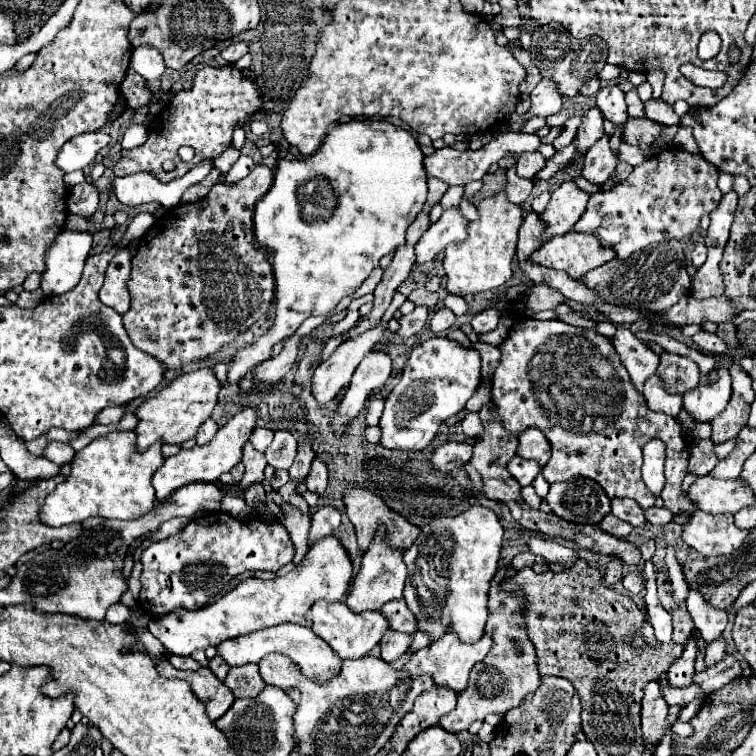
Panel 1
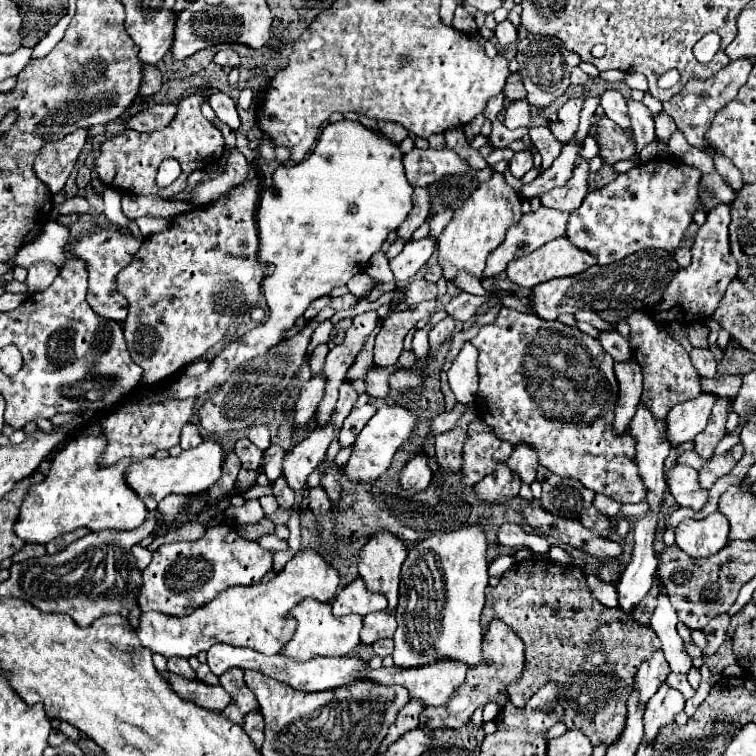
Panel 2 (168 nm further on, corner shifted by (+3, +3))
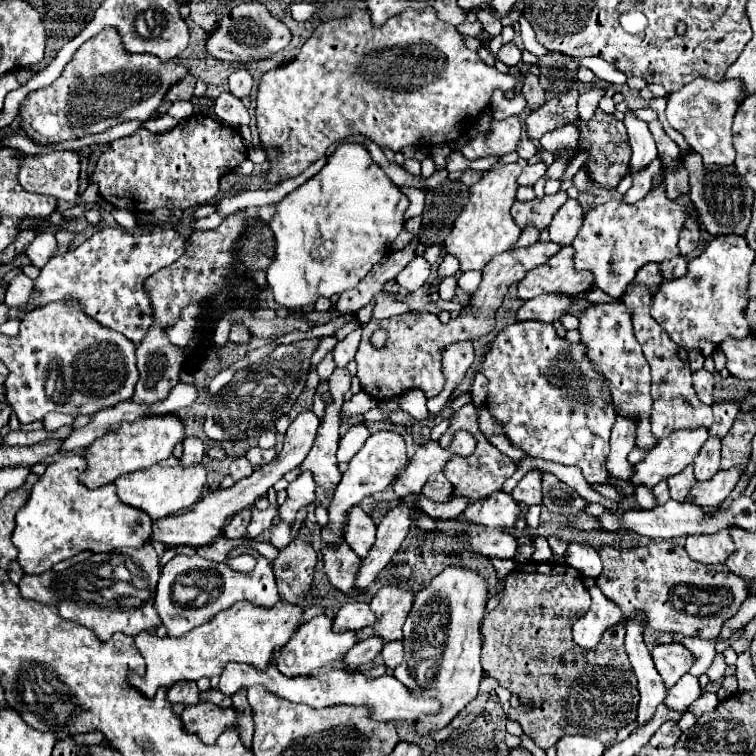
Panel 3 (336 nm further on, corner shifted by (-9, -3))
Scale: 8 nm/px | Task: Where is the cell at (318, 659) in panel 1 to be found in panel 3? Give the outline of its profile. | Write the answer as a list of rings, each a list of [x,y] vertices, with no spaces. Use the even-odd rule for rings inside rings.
[[[228,663],[220,675],[220,691],[224,695],[234,695],[240,689],[248,689],[254,685],[262,685],[268,689],[268,693],[294,701],[294,703],[306,703],[310,707],[332,707],[332,705],[356,705],[356,707],[368,707],[372,719],[376,721],[418,721],[422,715],[436,713],[440,709],[440,703],[436,699],[424,699],[414,697],[398,679],[392,675],[382,675],[378,679],[366,679],[362,671],[348,673],[344,669],[326,669],[316,675],[304,675],[304,677],[286,677],[282,675],[274,665],[266,669],[254,669],[252,665],[244,663]]]

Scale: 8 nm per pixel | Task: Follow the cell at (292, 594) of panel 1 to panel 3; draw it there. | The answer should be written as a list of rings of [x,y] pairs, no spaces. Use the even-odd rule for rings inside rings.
[[[306,593],[302,605],[290,605],[282,599],[272,609],[262,609],[252,603],[236,603],[232,609],[220,611],[208,623],[188,631],[182,637],[158,637],[154,633],[140,633],[136,647],[146,662],[146,673],[136,675],[129,671],[128,685],[138,689],[142,695],[152,699],[158,689],[170,689],[180,681],[198,681],[202,677],[218,677],[224,663],[248,663],[254,667],[268,667],[276,647],[284,647],[294,631],[302,611],[312,605],[316,595]]]

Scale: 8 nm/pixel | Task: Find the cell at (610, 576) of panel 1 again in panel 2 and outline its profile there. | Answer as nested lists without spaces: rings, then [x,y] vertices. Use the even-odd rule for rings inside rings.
[[[588,575],[588,587],[592,591],[592,595],[606,607],[618,607],[618,593],[616,593],[616,585],[610,581],[600,581],[600,577],[596,575]]]

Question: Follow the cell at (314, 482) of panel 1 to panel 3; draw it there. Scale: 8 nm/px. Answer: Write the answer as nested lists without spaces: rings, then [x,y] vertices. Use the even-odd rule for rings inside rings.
[[[344,541],[336,549],[324,545],[322,555],[324,555],[324,571],[330,585],[342,593],[352,589],[362,559],[348,547],[348,543]]]

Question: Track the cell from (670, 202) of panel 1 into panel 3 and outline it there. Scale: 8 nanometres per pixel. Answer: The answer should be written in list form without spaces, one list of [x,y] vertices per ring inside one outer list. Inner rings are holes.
[[[664,187],[650,191],[642,201],[628,205],[622,201],[608,201],[584,215],[584,223],[572,243],[574,267],[586,269],[594,275],[594,285],[614,299],[620,299],[626,285],[636,277],[638,269],[650,261],[662,263],[678,257],[678,235],[686,217],[696,217],[696,209],[688,195],[670,201]]]

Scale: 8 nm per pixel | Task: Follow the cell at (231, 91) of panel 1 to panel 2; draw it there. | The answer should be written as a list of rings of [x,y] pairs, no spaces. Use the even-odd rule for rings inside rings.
[[[206,83],[194,95],[182,99],[178,103],[176,117],[160,131],[154,131],[154,133],[124,131],[120,135],[114,135],[114,137],[106,139],[102,143],[100,157],[96,159],[98,177],[108,187],[114,187],[122,193],[156,195],[156,197],[164,197],[164,199],[170,199],[170,197],[178,195],[184,189],[184,181],[192,171],[206,169],[208,165],[216,163],[222,157],[224,149],[226,149],[220,129],[216,125],[212,125],[200,111],[200,107],[204,103],[208,103],[208,93],[210,93],[210,85]],[[164,157],[178,159],[180,165],[182,165],[182,173],[172,185],[158,187],[156,185],[156,171],[158,171],[158,165],[162,163]]]

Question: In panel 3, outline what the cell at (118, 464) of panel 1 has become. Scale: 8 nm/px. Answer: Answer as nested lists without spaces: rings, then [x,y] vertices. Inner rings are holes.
[[[82,455],[60,457],[58,461],[48,465],[46,473],[32,485],[28,501],[16,513],[16,529],[12,533],[12,543],[18,549],[18,563],[24,571],[24,575],[40,575],[40,573],[52,569],[54,563],[70,559],[82,551],[112,553],[122,547],[140,547],[152,533],[150,517],[140,509],[120,503],[116,497],[116,487],[112,483],[98,487],[98,489],[86,489],[78,481],[78,475],[84,469],[86,469],[86,463],[84,463]]]

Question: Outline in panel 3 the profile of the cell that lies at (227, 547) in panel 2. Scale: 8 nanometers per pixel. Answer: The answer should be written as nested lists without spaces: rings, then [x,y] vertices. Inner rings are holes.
[[[240,545],[228,553],[228,557],[238,555],[252,555],[256,559],[256,567],[250,573],[238,573],[230,569],[226,563],[214,563],[200,555],[176,555],[172,561],[168,561],[162,567],[158,589],[156,589],[156,611],[162,619],[162,625],[166,625],[170,637],[182,637],[192,627],[198,627],[200,623],[208,623],[216,613],[232,607],[238,601],[250,601],[258,607],[274,607],[278,601],[276,581],[270,567],[270,561],[264,559],[256,549],[248,545]]]

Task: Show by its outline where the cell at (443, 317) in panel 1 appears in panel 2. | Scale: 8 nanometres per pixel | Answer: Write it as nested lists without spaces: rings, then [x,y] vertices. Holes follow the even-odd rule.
[[[446,315],[442,321],[438,321],[438,323],[432,327],[432,331],[428,333],[430,353],[434,353],[434,351],[440,347],[440,343],[454,333],[454,327],[456,327],[456,321],[454,321],[452,315]]]

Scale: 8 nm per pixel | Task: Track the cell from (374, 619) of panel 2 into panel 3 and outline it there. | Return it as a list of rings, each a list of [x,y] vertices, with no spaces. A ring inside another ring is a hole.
[[[368,637],[366,641],[356,643],[356,647],[352,647],[352,651],[348,651],[348,655],[344,655],[344,669],[346,671],[356,671],[356,667],[362,667],[366,663],[370,663],[384,647],[384,641],[378,637]]]

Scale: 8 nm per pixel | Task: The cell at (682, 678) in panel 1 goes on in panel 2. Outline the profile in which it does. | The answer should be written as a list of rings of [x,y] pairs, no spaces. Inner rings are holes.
[[[668,683],[660,685],[652,701],[646,705],[644,713],[644,741],[654,741],[656,733],[662,725],[668,725],[674,721],[674,717],[684,709],[686,699],[680,691],[672,689]]]

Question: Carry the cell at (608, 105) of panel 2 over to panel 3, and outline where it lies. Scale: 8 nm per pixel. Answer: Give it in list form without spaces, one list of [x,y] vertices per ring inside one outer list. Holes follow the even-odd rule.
[[[626,111],[626,119],[624,125],[628,129],[628,137],[630,137],[630,147],[632,147],[632,159],[630,159],[630,175],[642,171],[644,167],[648,167],[656,157],[656,143],[654,137],[648,129],[648,123],[636,119],[632,115],[632,111]]]

